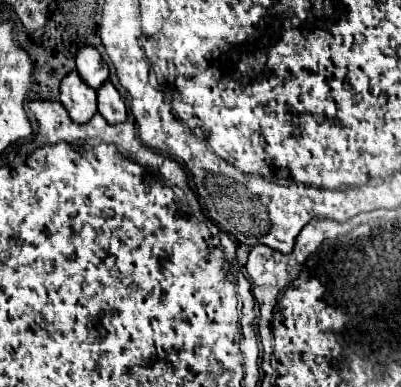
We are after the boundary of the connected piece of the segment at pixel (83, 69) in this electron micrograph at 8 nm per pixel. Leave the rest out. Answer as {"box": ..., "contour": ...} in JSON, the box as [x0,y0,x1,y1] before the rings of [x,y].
{"box":[77,46,109,90],"contour":[[[81,46],[77,50],[77,72],[93,90],[109,78],[109,66],[93,46]]]}

